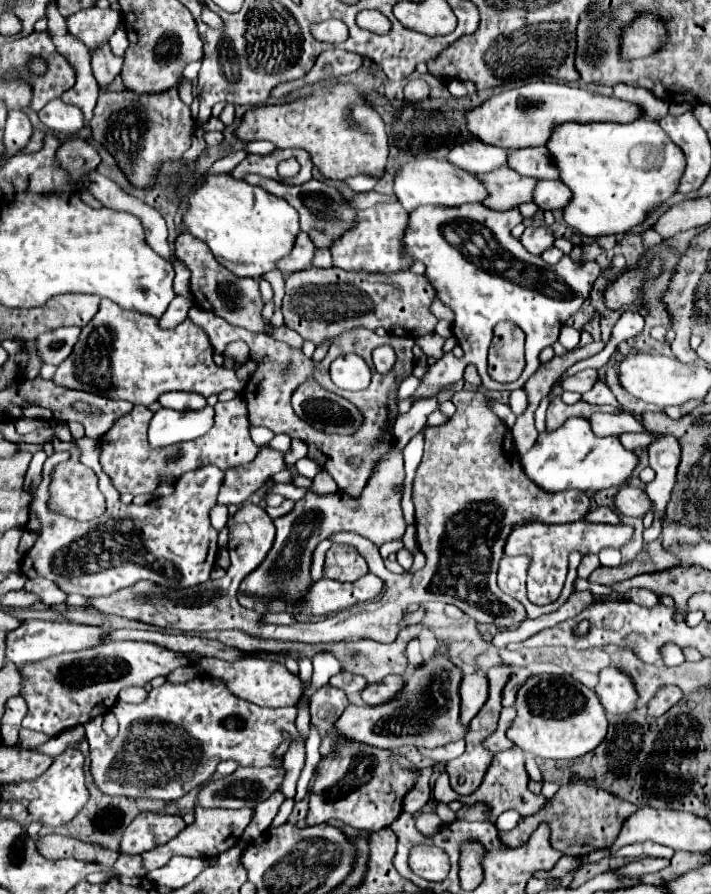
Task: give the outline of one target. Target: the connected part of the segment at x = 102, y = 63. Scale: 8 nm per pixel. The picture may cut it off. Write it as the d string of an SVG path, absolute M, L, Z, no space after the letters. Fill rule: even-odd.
M109 41L91 51L91 69L101 87L109 85L121 73L121 67L123 67L123 57L117 57L111 51Z

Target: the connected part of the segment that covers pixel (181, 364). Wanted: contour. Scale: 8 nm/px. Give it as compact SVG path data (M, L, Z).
M103 299L99 313L81 329L79 341L73 347L73 353L57 367L53 375L53 383L69 387L69 389L81 389L81 391L91 391L103 397L111 399L127 399L135 405L151 405L157 401L161 393L167 391L195 391L205 397L213 393L221 393L223 389L235 389L241 391L243 383L235 377L235 371L227 371L223 367L217 367L213 363L213 347L209 345L209 339L205 331L197 329L189 319L183 321L175 329L161 329L157 319L133 311L125 311L113 301Z

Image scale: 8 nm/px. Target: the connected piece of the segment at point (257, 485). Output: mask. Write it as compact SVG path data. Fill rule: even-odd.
M263 449L253 463L225 471L225 481L219 491L219 503L223 505L243 503L251 493L259 491L267 481L271 481L275 473L285 469L287 467L279 451Z

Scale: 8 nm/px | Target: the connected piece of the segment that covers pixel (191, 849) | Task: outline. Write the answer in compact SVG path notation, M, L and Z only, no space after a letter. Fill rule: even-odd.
M195 809L195 823L191 823L183 833L179 833L173 841L159 845L157 849L143 853L143 867L147 871L153 871L157 867L163 867L171 857L175 855L187 855L187 857L213 857L215 853L225 851L225 847L231 847L229 843L235 843L241 839L245 827L251 823L253 809Z

